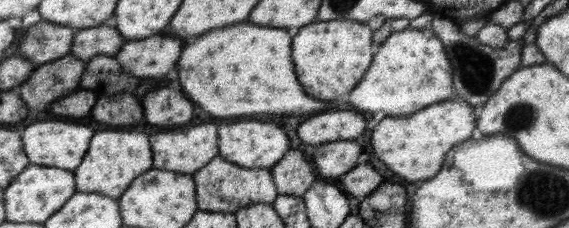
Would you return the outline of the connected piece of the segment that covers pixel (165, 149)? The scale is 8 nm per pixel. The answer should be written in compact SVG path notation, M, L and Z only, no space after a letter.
M217 124L179 128L177 132L161 132L151 138L153 138L153 166L161 170L175 170L175 172L193 174L199 168L207 166L219 154L219 126Z

